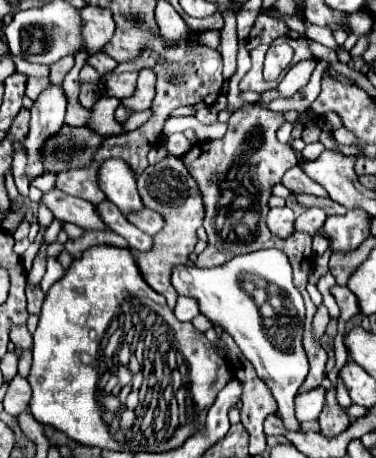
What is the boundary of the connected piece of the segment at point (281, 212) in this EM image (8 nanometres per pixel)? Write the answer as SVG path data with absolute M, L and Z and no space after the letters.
M274 207L268 213L268 229L278 237L288 237L294 233L294 211L290 207Z

